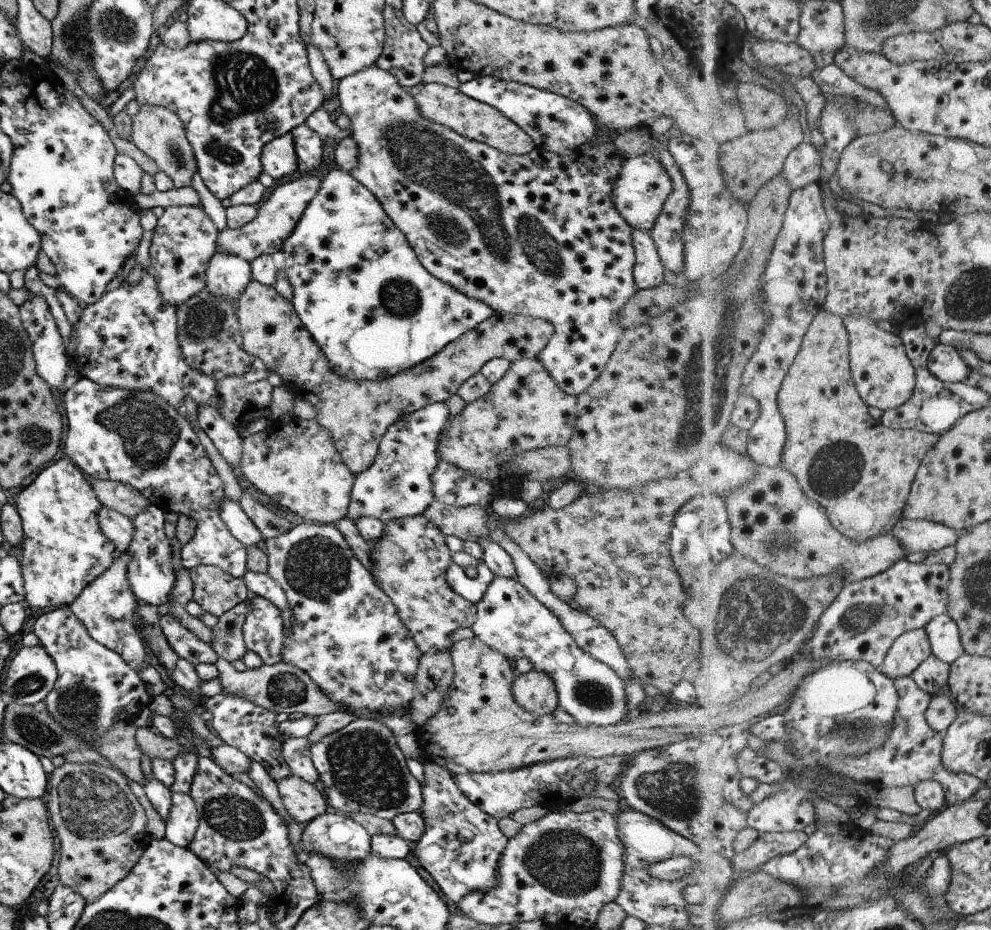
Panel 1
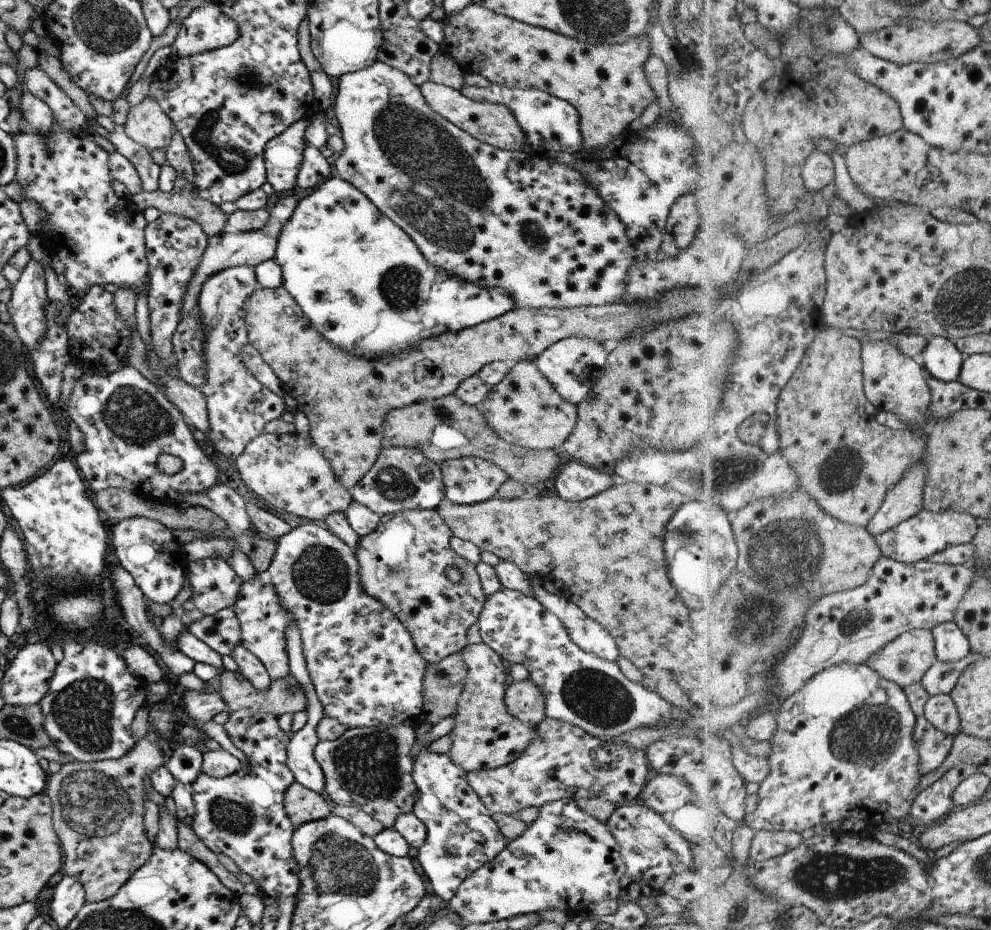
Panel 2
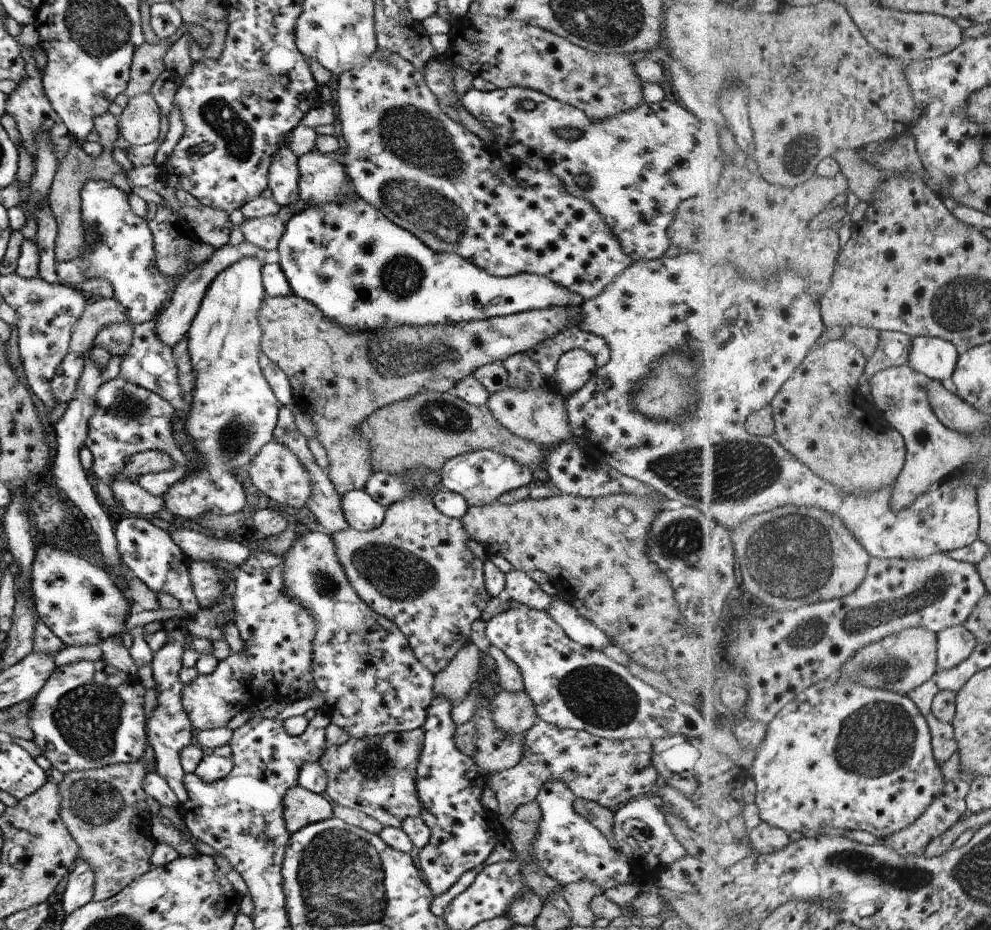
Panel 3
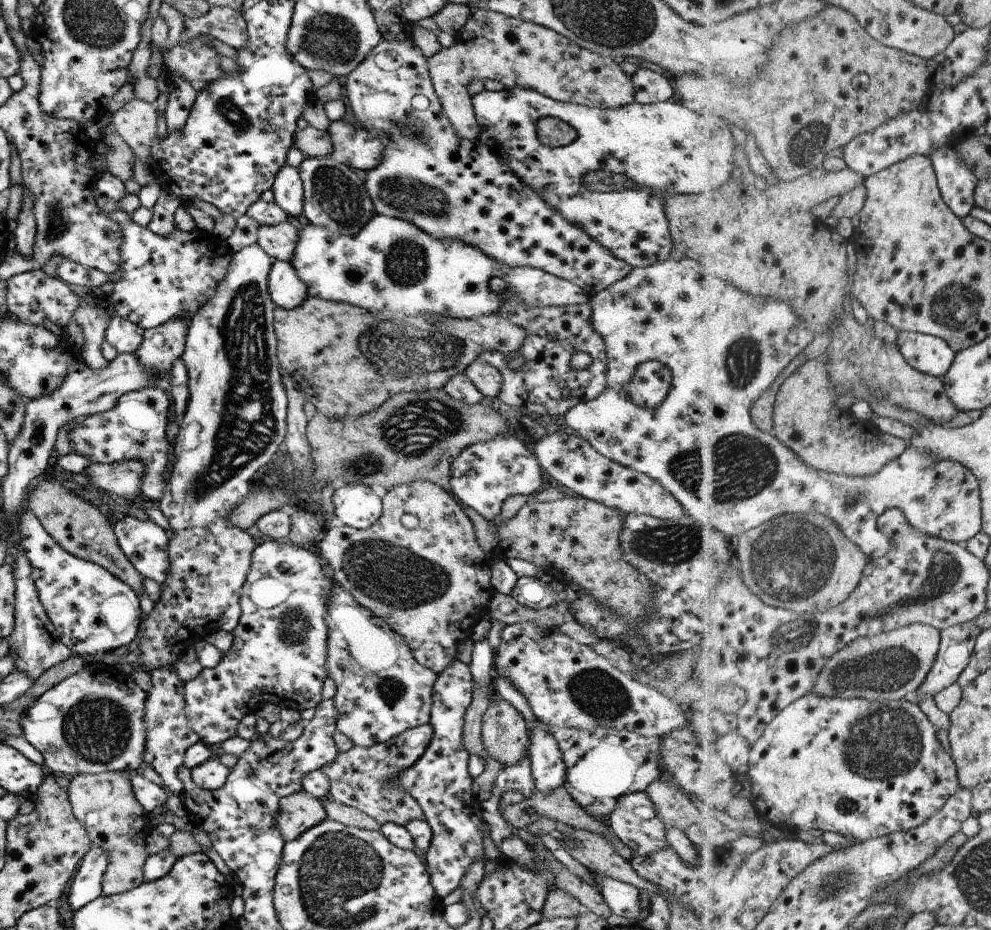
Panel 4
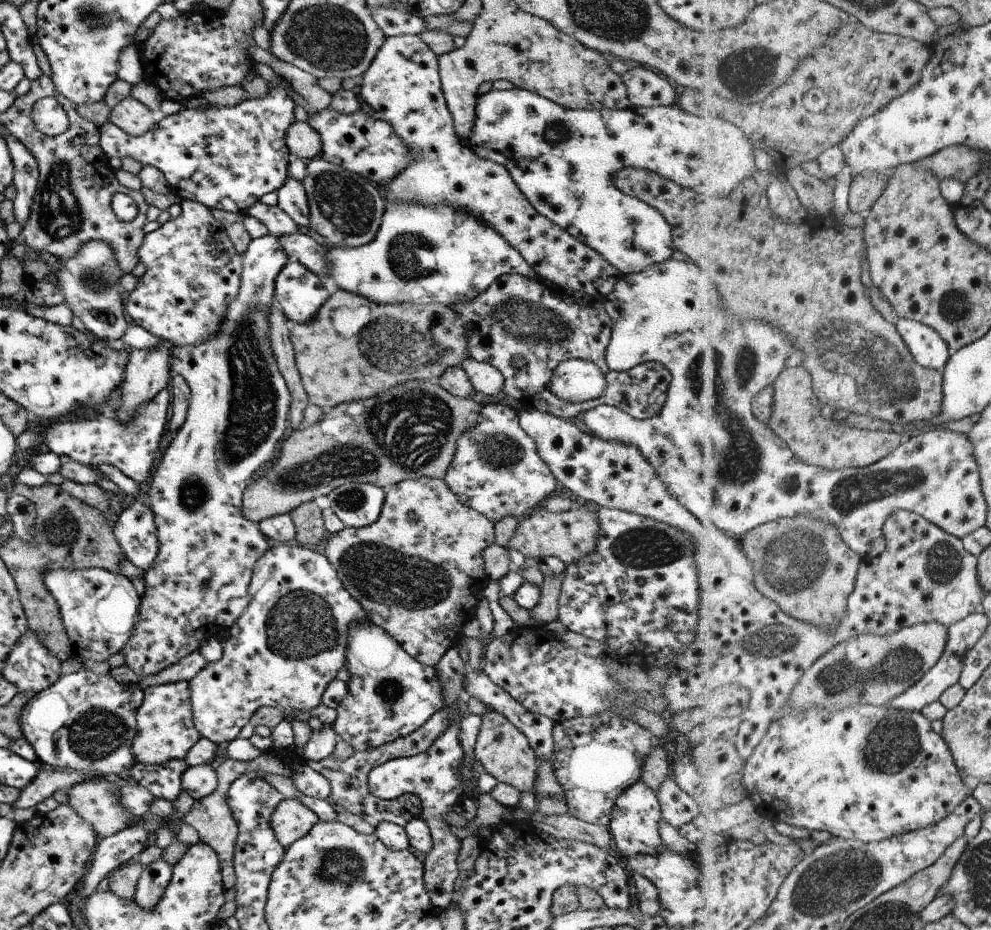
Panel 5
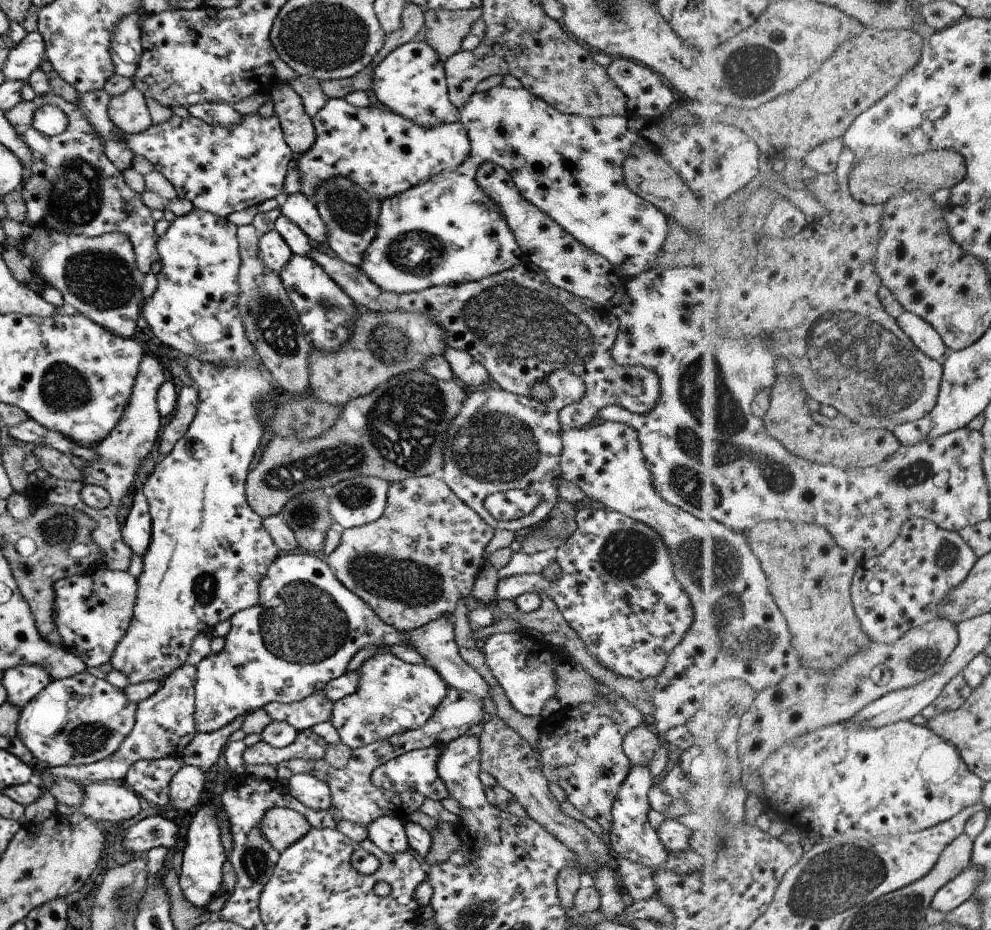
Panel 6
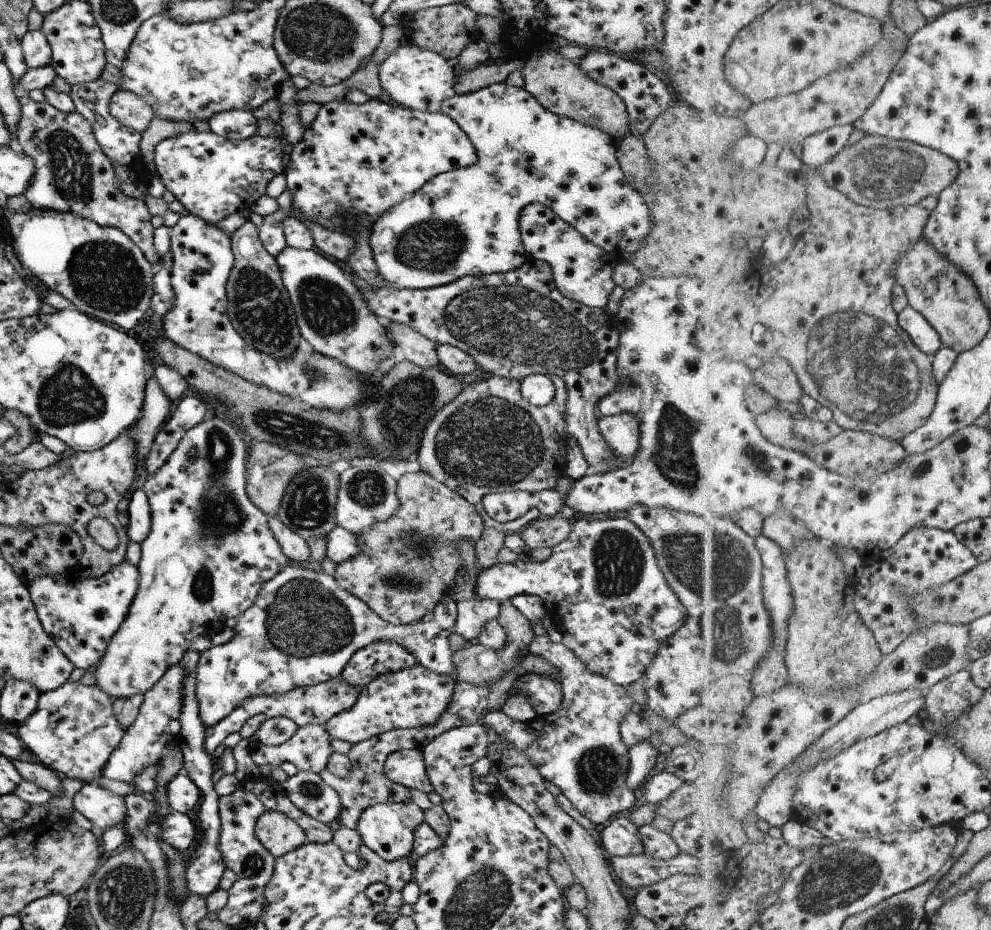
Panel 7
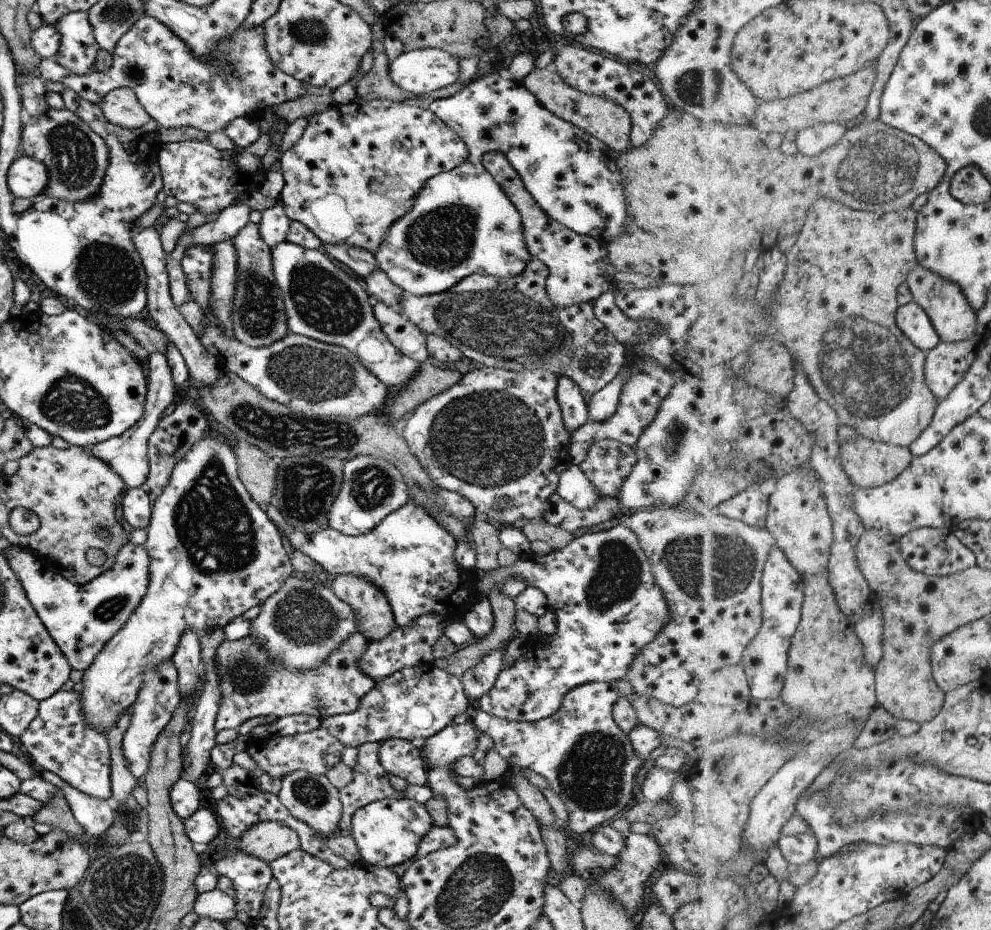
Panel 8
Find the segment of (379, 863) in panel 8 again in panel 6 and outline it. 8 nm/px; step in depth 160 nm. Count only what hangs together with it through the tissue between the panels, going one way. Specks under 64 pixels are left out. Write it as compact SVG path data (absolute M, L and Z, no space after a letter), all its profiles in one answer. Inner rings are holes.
M378 816L366 826L366 838L385 854L402 853L408 848L404 824L394 816Z

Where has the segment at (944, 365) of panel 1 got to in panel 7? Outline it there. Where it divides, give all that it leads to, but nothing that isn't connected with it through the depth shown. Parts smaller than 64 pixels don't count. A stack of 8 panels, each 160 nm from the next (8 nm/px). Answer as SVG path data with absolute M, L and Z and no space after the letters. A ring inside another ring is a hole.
M908 305L898 313L898 317L902 327L910 333L914 343L930 357L933 358L934 354L937 354L937 351L944 346L939 333L921 311Z

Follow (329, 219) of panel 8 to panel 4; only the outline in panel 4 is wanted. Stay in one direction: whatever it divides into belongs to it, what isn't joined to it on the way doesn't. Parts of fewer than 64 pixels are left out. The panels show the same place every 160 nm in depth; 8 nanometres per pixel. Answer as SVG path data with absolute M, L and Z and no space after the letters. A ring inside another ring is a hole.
M342 119L329 121L326 133L331 141L329 156L339 164L364 173L375 168L382 159L382 140L361 125L344 122Z

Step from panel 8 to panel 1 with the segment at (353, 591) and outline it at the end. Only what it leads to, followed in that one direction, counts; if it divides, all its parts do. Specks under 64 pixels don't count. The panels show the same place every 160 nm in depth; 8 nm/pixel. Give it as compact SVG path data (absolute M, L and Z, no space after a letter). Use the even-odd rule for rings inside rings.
M423 514L388 520L384 524L382 535L369 544L369 558L372 567L370 575L375 586L392 602L398 617L412 636L415 646L422 653L436 653L448 651L453 644L449 636L458 628L470 628L473 624L476 608L468 600L461 598L446 583L444 574L452 563L450 550L443 541L444 534Z

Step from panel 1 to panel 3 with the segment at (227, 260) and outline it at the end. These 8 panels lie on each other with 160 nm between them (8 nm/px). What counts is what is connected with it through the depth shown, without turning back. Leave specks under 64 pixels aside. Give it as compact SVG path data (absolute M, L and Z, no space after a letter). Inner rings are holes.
M254 256L250 257L241 257L236 261L233 261L230 265L227 265L223 270L220 270L215 278L212 278L212 281L206 286L203 298L199 303L197 312L190 322L190 327L187 329L185 334L185 339L187 343L187 354L190 358L191 370L194 376L194 383L192 386L189 411L186 412L187 419L184 421L185 433L191 438L191 446L197 452L197 458L199 459L200 465L194 469L189 468L189 472L185 476L182 476L182 479L175 481L168 489L165 494L160 496L162 500L163 515L168 519L183 518L183 520L193 521L196 517L203 513L212 513L212 514L223 514L229 515L234 514L237 511L241 511L241 508L245 506L245 494L241 489L241 484L237 482L235 478L235 470L241 468L245 470L247 463L251 462L251 459L259 452L259 449L272 440L272 430L275 428L276 420L278 419L278 410L281 408L282 404L275 398L269 383L265 380L263 373L261 372L260 366L258 365L259 355L262 354L260 347L260 338L262 335L261 327L258 323L258 314L259 309L265 296L260 270L262 264L259 262L258 258Z

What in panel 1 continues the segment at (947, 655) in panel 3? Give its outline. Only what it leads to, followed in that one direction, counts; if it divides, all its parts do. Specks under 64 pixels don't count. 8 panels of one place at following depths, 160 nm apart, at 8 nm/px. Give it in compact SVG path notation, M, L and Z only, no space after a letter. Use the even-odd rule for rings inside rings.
M948 613L933 619L925 629L930 636L934 655L942 661L952 665L966 653L960 628Z

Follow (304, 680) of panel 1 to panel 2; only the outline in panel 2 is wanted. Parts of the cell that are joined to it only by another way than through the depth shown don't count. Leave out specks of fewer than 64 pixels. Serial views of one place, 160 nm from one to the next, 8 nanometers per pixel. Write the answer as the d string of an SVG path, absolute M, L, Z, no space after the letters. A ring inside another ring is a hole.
M224 669L221 670L216 682L219 683L220 697L229 713L243 709L253 711L254 713L269 713L274 717L278 717L282 714L293 714L305 708L304 692L290 674L283 677L282 680L272 680L266 692L256 691L241 674L234 674Z

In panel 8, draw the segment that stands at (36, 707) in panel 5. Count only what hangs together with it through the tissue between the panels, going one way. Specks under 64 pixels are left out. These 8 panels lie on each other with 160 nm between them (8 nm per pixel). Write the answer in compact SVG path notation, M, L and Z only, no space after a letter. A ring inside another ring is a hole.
M59 689L49 698L39 701L36 715L18 739L36 769L49 770L84 795L105 801L111 796L110 758L105 731L93 731L83 722L78 694Z

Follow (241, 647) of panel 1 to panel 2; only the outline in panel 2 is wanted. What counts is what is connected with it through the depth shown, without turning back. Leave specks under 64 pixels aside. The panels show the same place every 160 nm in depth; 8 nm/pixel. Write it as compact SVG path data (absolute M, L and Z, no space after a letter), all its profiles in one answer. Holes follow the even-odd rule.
M232 607L219 610L212 615L203 615L198 621L187 623L188 630L195 638L204 642L221 656L230 654L238 644L240 630Z

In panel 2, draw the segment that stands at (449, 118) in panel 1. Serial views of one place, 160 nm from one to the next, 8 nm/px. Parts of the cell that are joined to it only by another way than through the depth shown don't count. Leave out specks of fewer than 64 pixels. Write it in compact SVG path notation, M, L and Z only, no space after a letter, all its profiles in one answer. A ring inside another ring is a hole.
M429 80L418 87L426 103L436 113L439 113L469 136L476 138L479 142L487 143L493 148L511 151L523 150L521 146L523 146L525 136L521 132L512 110L507 105L472 101L463 96L458 90L445 85L438 85Z

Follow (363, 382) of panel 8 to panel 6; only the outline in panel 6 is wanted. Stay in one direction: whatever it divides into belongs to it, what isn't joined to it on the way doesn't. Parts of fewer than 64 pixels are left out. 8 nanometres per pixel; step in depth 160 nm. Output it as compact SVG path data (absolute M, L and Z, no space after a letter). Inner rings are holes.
M192 209L189 213L175 217L174 220L170 222L165 234L160 237L157 236L155 248L158 252L157 261L161 261L162 264L160 272L156 274L158 285L156 286L155 292L152 294L152 298L148 301L144 300L140 314L147 323L147 326L152 330L154 336L158 338L158 341L164 346L168 347L170 350L173 350L173 352L179 352L179 354L196 358L199 361L221 365L224 363L236 363L237 365L243 365L244 367L249 367L250 369L262 368L260 359L257 358L252 344L244 335L244 328L239 313L236 309L238 297L238 284L236 281L236 276L240 263L238 244L236 241L236 226L227 221L226 218L218 217L213 213Z

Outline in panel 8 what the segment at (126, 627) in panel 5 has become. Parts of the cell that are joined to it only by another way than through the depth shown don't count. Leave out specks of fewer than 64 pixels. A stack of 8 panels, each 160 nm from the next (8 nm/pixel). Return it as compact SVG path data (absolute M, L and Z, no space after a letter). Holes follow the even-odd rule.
M129 541L116 552L109 570L82 585L65 580L33 552L21 547L7 547L4 557L71 669L85 670L89 666L103 645L127 622L146 593L150 556L143 545Z

